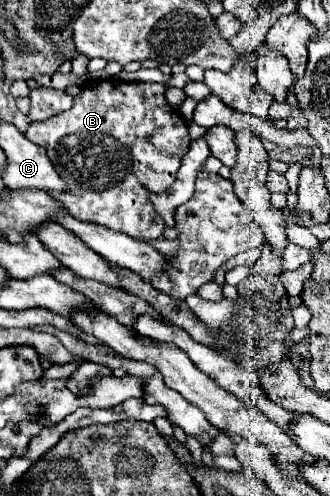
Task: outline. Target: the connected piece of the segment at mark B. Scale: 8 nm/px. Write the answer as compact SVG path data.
M119 79L89 81L73 99L69 111L29 125L25 137L47 149L55 171L59 171L59 177L71 187L71 191L63 191L63 195L55 195L55 199L59 199L73 217L87 223L99 223L113 231L123 231L139 241L163 239L165 221L153 209L149 193L165 191L175 181L181 157L191 145L187 123L177 109L171 109L165 91L167 85L163 83L127 83Z

